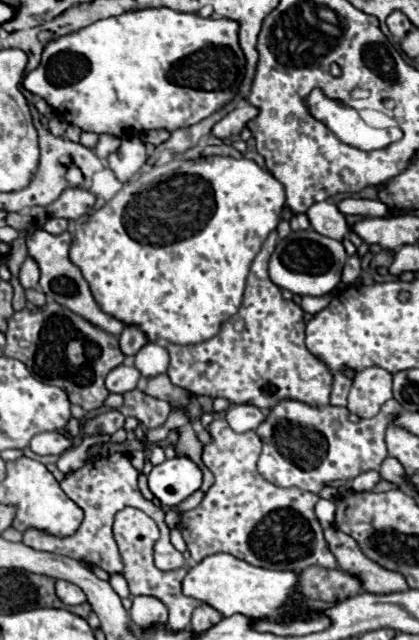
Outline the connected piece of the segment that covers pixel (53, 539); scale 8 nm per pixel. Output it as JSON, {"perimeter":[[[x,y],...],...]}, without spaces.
{"perimeter":[[[114,453],[114,455],[96,457],[96,459],[86,461],[84,467],[80,467],[78,471],[66,475],[60,481],[60,487],[64,489],[64,493],[84,511],[84,519],[82,519],[78,531],[74,535],[68,535],[68,537],[56,537],[56,535],[50,535],[48,531],[30,527],[28,531],[24,531],[24,543],[32,549],[72,557],[72,559],[80,561],[82,565],[98,565],[106,573],[122,573],[124,565],[120,561],[118,545],[112,537],[112,521],[114,521],[114,515],[120,509],[140,507],[148,517],[152,517],[158,523],[158,529],[160,529],[160,537],[156,541],[156,567],[160,571],[170,571],[170,569],[184,567],[186,561],[184,561],[182,553],[176,551],[174,545],[170,543],[170,529],[164,523],[164,511],[158,505],[154,505],[152,501],[142,497],[142,493],[138,489],[138,475],[140,473],[132,467],[128,455],[124,455],[124,453]]]}

